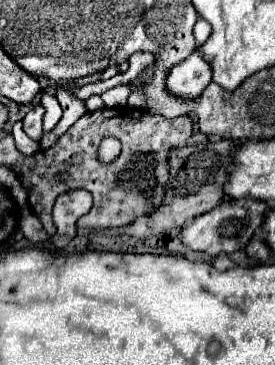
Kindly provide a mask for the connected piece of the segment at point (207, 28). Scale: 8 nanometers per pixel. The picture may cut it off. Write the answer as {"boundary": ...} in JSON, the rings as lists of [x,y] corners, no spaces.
{"boundary":[[[199,17],[193,29],[197,47],[202,45],[208,39],[211,32],[211,25],[206,20]]]}

